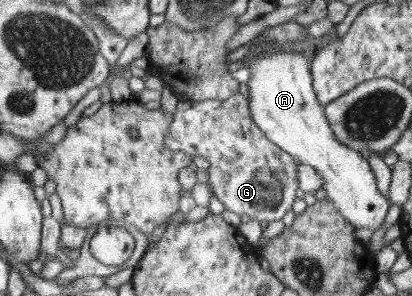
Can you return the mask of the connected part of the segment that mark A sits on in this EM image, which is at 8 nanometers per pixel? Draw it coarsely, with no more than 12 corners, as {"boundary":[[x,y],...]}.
{"boundary":[[309,58],[249,61],[251,120],[357,228],[392,201],[368,156],[337,140]]}

